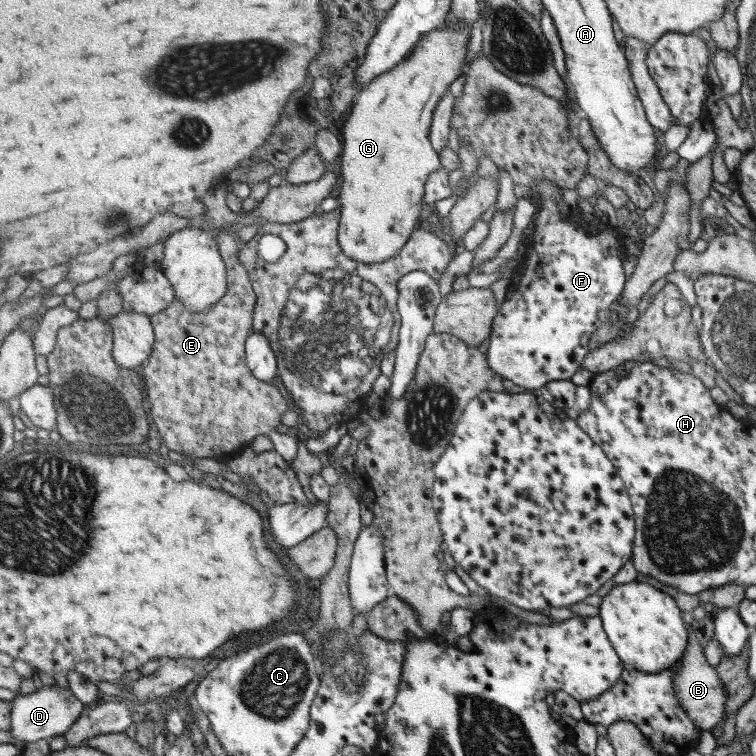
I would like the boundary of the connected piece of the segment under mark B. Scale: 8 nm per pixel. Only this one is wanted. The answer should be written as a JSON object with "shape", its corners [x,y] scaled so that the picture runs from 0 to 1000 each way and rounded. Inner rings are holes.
{"shape":[[[913,827],[907,833],[907,856],[903,860],[899,880],[896,881],[896,889],[890,894],[890,914],[894,918],[896,927],[901,930],[901,935],[906,938],[906,943],[911,946],[911,951],[927,962],[927,966],[939,967],[947,955],[958,947],[956,934],[960,925],[959,909],[951,901],[946,881],[937,878],[931,870],[931,864],[921,848]]]}

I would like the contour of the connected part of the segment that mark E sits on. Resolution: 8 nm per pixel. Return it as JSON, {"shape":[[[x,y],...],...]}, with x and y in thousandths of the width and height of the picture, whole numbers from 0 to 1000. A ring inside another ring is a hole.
{"shape":[[[308,303],[287,307],[287,316],[291,321],[292,336],[302,352],[303,374],[300,392],[298,392],[295,397],[291,397],[291,401],[284,401],[282,406],[276,406],[276,411],[263,413],[253,411],[253,409],[250,409],[241,397],[231,396],[230,399],[224,403],[221,410],[204,415],[200,419],[206,442],[205,460],[202,467],[200,467],[200,472],[197,472],[197,476],[187,488],[192,496],[193,517],[197,519],[197,532],[200,534],[198,548],[202,549],[202,563],[209,570],[209,575],[213,581],[216,581],[216,587],[218,587],[225,595],[242,598],[250,608],[258,608],[258,606],[280,606],[287,608],[291,608],[292,606],[299,607],[303,603],[317,601],[317,598],[324,594],[325,589],[340,581],[343,577],[356,577],[361,581],[364,593],[372,599],[372,603],[376,603],[377,608],[385,611],[390,608],[390,606],[393,606],[393,601],[396,601],[393,582],[390,582],[388,577],[369,574],[372,553],[374,553],[374,548],[384,541],[382,529],[374,524],[374,519],[372,519],[372,513],[369,513],[369,511],[362,511],[358,504],[348,504],[335,496],[335,491],[329,487],[325,471],[327,448],[335,440],[335,423],[341,401],[341,393],[339,384],[336,382],[332,361],[316,343],[317,331],[324,323],[321,321],[321,317],[319,317],[319,312],[316,312],[312,304]]]}

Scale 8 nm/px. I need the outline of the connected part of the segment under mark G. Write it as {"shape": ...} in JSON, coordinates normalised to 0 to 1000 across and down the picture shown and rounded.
{"shape":[[[590,29],[583,40],[567,42],[562,50],[557,50],[541,77],[536,77],[520,93],[497,102],[471,128],[455,164],[455,200],[448,220],[454,239],[446,262],[451,272],[451,328],[462,341],[483,349],[512,347],[529,336],[552,302],[563,269],[565,238],[573,228],[585,224],[581,204],[571,189],[571,159],[594,114],[611,97],[622,40],[623,34],[618,32],[599,37]]]}

